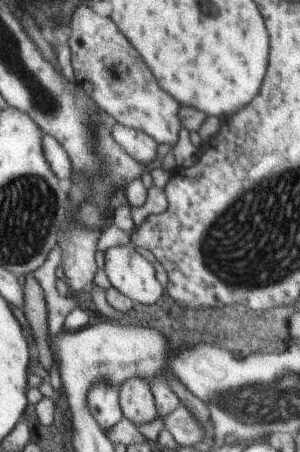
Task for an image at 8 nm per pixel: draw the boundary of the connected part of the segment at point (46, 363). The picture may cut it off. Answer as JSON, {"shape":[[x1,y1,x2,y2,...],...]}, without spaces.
{"shape":[[35,273,26,274,24,294,20,300,23,300,24,314,37,344,39,364,50,372,54,360,49,348,47,306,43,289,37,282]]}

